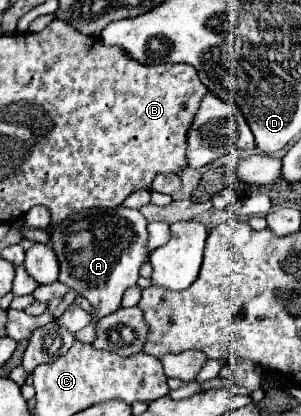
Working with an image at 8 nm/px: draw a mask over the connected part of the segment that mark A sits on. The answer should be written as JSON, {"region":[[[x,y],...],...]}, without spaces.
{"region":[[[96,208],[96,210],[80,210],[80,212],[72,212],[66,220],[62,220],[60,224],[50,224],[48,226],[50,232],[50,248],[54,250],[54,254],[58,256],[58,264],[60,264],[60,276],[58,280],[62,284],[66,284],[72,292],[84,296],[92,306],[94,306],[94,318],[90,322],[90,326],[82,328],[76,338],[84,344],[94,342],[96,338],[96,326],[98,320],[116,312],[120,308],[122,302],[122,294],[130,288],[136,286],[138,280],[138,270],[146,258],[146,240],[148,240],[148,232],[146,232],[146,218],[140,214],[140,210],[134,208]]]}

